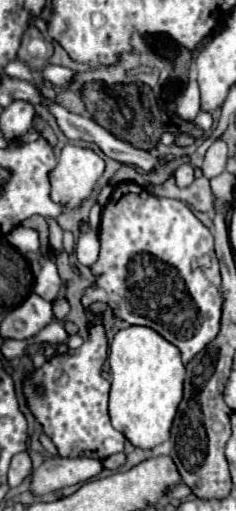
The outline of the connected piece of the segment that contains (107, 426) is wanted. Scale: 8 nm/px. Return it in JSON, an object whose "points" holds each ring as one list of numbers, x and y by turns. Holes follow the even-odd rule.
{"points":[[94,314,94,320,90,322,90,338,78,350,68,350,66,354,48,360,24,384,24,392,28,396,28,406,32,414,42,424,50,440,56,444,58,456,62,458,88,456,104,460,124,450,126,436,110,424,108,416,110,382,102,378,106,350,108,340,102,324,102,314],[34,384,44,386,44,396,38,396,34,392]]}

